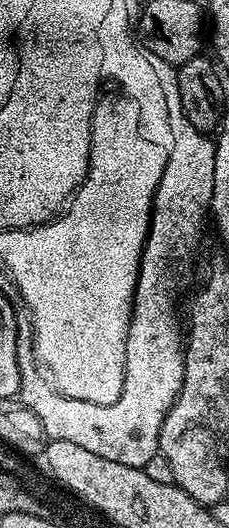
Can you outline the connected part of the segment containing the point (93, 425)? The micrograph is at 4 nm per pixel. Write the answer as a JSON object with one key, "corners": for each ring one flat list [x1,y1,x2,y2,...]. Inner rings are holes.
{"corners":[[144,245,144,255,148,265,140,268,140,281,135,284,135,298,131,309,131,330,129,333,129,355,125,374,123,375,123,393,112,404,94,404,81,402,68,396,62,396,46,379,34,380,24,375,19,382,18,399,27,408,37,414,43,427,44,437,53,440,74,442,84,450,90,450,109,462,121,462,125,466,144,469,146,463,159,451,159,435,165,414,173,406,177,394,183,385,183,350,181,339,181,316,175,313,177,300,167,300,167,275,165,274,165,257,171,256,167,248,150,248]]}

